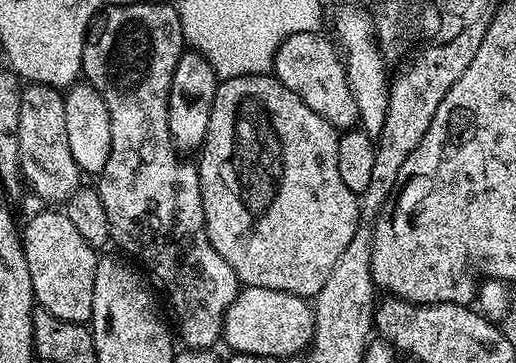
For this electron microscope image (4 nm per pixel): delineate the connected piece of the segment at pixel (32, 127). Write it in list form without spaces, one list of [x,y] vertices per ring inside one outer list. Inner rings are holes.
[[[28,83],[21,91],[21,118],[19,119],[19,166],[23,170],[23,179],[43,200],[48,200],[48,205],[59,206],[70,199],[76,191],[81,187],[81,173],[77,162],[73,162],[73,154],[69,154],[69,138],[65,134],[65,102],[63,101],[64,93],[57,88],[50,88],[44,84]]]

